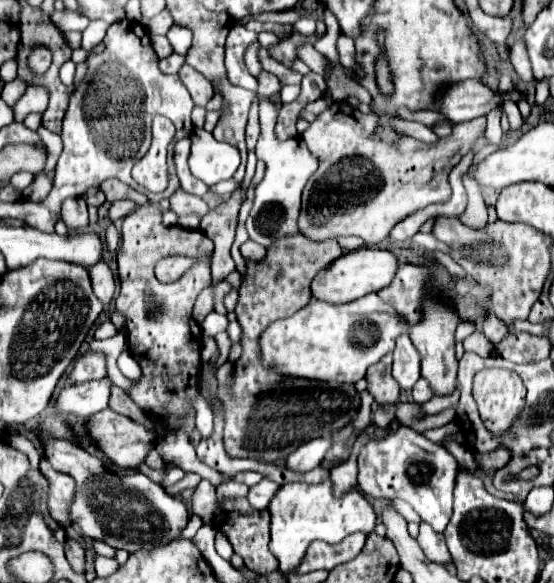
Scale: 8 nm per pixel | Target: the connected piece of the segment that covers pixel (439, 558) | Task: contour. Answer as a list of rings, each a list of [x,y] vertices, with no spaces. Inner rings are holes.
[[[420,524],[420,534],[418,534],[418,544],[424,552],[424,556],[430,560],[430,562],[436,562],[436,564],[452,564],[452,556],[444,544],[444,536],[434,532],[428,524]]]

